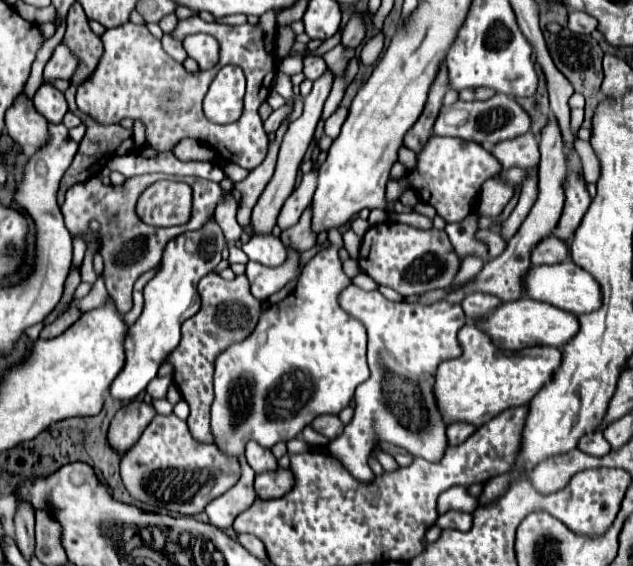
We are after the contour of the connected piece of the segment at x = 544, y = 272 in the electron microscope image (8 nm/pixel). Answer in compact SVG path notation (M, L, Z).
M570 259L564 263L558 263L558 265L542 265L542 267L532 265L530 273L526 273L526 297L550 303L550 305L570 311L574 315L596 311L602 301L600 287L594 281L594 277L590 277L590 273L586 273L584 269L576 267Z

